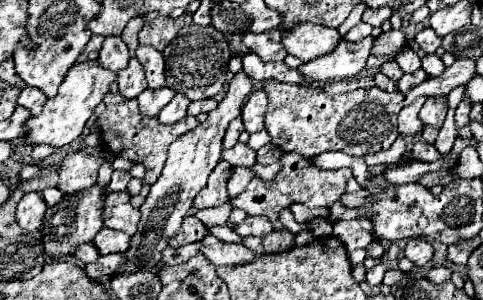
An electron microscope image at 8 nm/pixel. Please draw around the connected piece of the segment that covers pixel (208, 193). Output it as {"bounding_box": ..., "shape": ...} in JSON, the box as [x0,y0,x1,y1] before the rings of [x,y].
{"bounding_box":[193,160,233,210],"shape":[[[221,160],[221,164],[209,176],[209,184],[193,200],[193,206],[201,210],[201,208],[213,208],[213,206],[221,206],[229,202],[231,198],[227,192],[227,180],[231,178],[231,174],[233,174],[233,166]]]}

